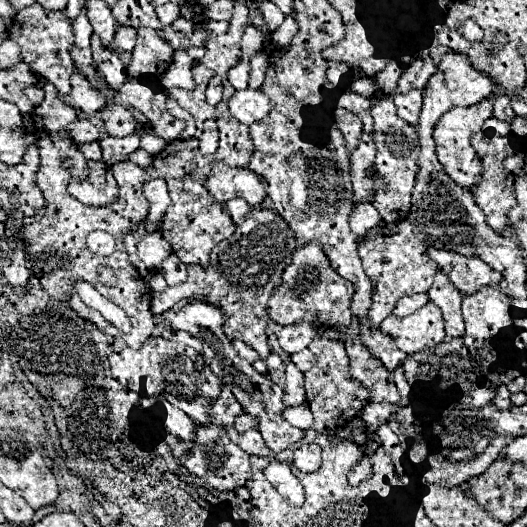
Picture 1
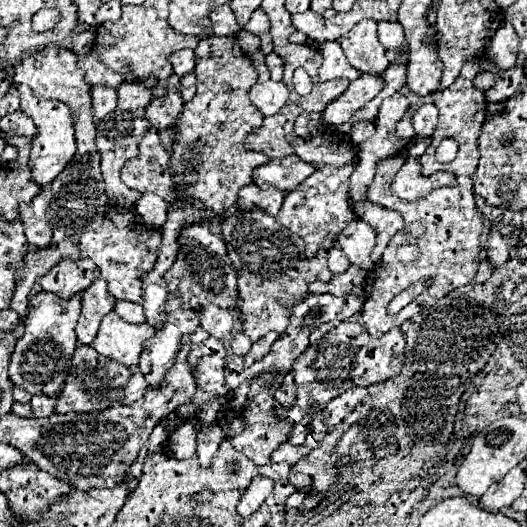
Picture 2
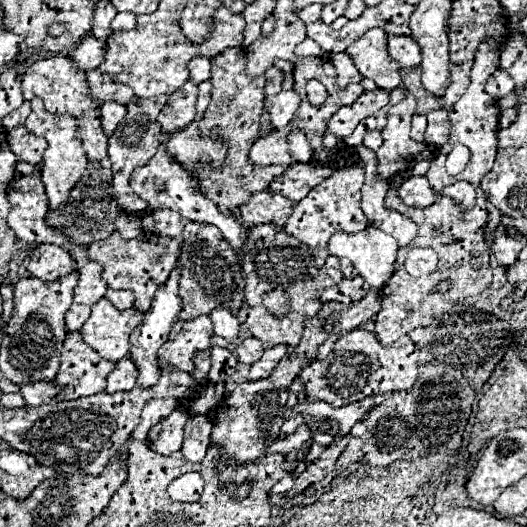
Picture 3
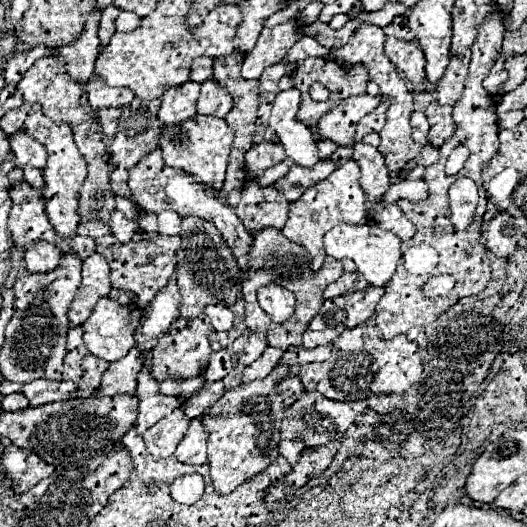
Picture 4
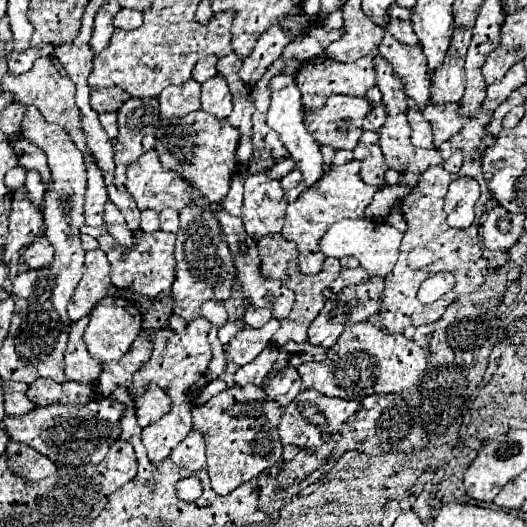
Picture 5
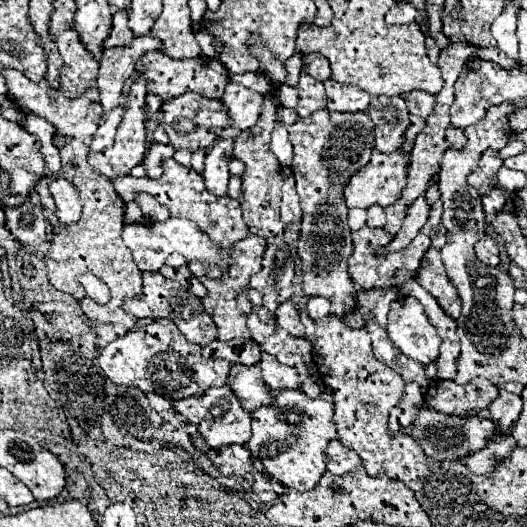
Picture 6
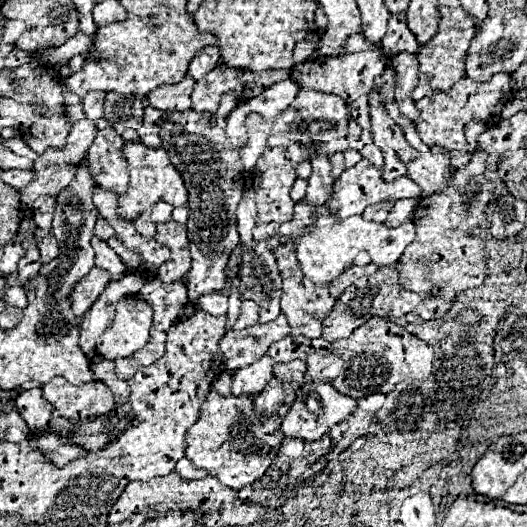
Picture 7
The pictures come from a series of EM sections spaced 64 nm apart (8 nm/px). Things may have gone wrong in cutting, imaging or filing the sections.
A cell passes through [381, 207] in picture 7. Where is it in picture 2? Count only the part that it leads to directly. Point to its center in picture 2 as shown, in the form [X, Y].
[409, 185]

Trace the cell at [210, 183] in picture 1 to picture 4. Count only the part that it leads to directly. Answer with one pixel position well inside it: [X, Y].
[294, 185]

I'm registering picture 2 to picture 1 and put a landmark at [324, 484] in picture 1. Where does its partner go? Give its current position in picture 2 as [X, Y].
[214, 494]

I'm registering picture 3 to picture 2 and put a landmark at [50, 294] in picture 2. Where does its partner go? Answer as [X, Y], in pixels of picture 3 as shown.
[38, 284]

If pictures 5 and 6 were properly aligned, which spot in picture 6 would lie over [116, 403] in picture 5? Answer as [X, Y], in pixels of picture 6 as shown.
[410, 403]

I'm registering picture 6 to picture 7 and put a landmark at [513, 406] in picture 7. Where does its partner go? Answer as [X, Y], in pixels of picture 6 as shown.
[23, 406]

